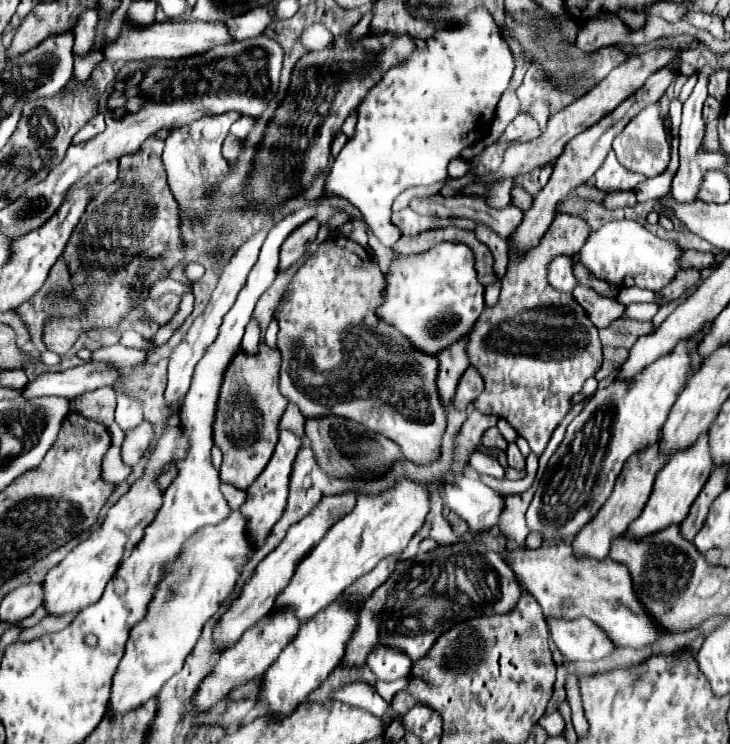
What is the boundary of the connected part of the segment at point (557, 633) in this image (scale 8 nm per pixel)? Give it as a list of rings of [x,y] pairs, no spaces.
[[[547,618],[547,624],[551,626],[553,642],[559,652],[567,660],[577,660],[578,673],[585,663],[603,660],[615,650],[613,640],[593,622],[589,622],[589,618]]]

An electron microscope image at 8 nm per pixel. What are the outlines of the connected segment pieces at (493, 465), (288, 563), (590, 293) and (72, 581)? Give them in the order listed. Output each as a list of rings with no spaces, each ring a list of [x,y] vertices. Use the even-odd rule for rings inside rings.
[[[471,454],[471,460],[469,460],[469,462],[471,462],[471,466],[473,466],[480,475],[493,476],[493,478],[497,478],[497,480],[503,478],[503,466],[501,466],[495,458],[485,456],[485,458],[481,460],[481,456],[475,454],[475,458],[473,458],[473,454]]]
[[[353,492],[343,494],[343,496],[323,498],[321,504],[317,508],[313,508],[313,512],[307,518],[303,518],[301,522],[297,522],[287,532],[287,536],[283,538],[283,542],[265,560],[261,560],[257,564],[257,570],[253,572],[253,578],[249,578],[249,582],[245,582],[245,586],[241,588],[241,594],[227,604],[225,614],[219,618],[219,622],[213,628],[213,644],[219,650],[227,650],[233,644],[237,644],[239,638],[243,636],[243,632],[249,630],[249,626],[257,624],[263,616],[267,616],[271,612],[277,594],[289,584],[289,580],[293,576],[293,570],[297,568],[297,562],[301,562],[301,558],[305,558],[305,554],[309,554],[309,550],[313,550],[313,546],[317,546],[317,542],[323,538],[323,534],[339,518],[343,518],[349,510],[353,510],[355,498],[357,498],[357,494],[353,494]]]
[[[579,284],[573,290],[573,296],[585,308],[589,320],[597,328],[611,326],[611,322],[615,322],[625,312],[625,306],[621,302],[617,302],[615,298],[605,298],[605,296],[597,294],[591,286],[585,286],[585,284]]]
[[[175,414],[169,418],[167,430],[157,438],[143,478],[137,480],[131,486],[131,490],[125,496],[121,496],[113,508],[109,508],[101,526],[93,528],[93,532],[87,540],[77,544],[65,556],[65,560],[61,560],[57,566],[53,566],[47,572],[47,576],[43,580],[43,608],[47,610],[49,616],[61,616],[67,612],[83,610],[101,598],[105,584],[109,582],[109,578],[113,576],[113,572],[117,570],[121,560],[125,560],[133,552],[135,544],[141,540],[143,528],[153,520],[157,508],[161,506],[161,490],[155,482],[157,474],[161,472],[161,468],[165,464],[173,462],[175,458],[183,458],[185,448],[187,448],[187,438],[181,434],[179,416]]]

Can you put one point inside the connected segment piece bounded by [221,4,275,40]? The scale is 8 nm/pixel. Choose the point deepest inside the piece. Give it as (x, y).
(252, 23)

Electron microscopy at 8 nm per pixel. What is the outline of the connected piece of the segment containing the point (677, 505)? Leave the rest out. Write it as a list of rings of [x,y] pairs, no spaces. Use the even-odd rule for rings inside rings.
[[[703,434],[691,448],[675,454],[659,470],[653,492],[651,492],[641,516],[637,520],[633,520],[633,524],[629,524],[629,528],[627,528],[627,530],[633,530],[633,538],[645,538],[645,534],[653,534],[653,530],[665,530],[665,526],[679,526],[687,518],[689,508],[695,502],[695,498],[699,496],[711,470],[713,470],[713,462],[709,458],[709,438],[707,438],[707,434]]]

